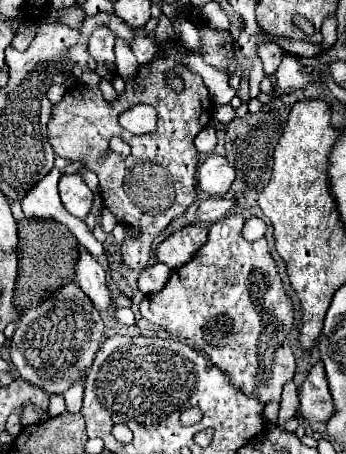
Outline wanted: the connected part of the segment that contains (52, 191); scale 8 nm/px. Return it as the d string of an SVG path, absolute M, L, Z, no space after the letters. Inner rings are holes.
M53 168L45 176L45 180L41 180L41 184L37 184L37 188L33 188L33 192L29 192L29 196L25 196L25 202L21 202L21 206L23 206L27 220L55 220L55 222L67 226L75 234L75 238L87 236L87 244L97 244L97 256L103 256L105 254L103 244L93 238L93 234L87 230L85 222L73 218L61 204L59 190L57 190L61 176L61 170Z

